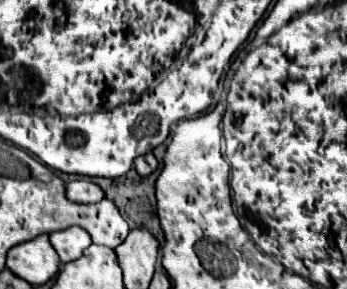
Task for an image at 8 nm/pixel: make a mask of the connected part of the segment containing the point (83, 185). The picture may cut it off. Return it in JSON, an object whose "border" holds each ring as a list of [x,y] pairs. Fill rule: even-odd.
{"border":[[[82,179],[82,181],[72,181],[68,183],[68,199],[76,203],[96,203],[104,199],[104,191],[100,185]]]}

